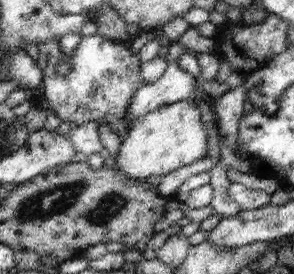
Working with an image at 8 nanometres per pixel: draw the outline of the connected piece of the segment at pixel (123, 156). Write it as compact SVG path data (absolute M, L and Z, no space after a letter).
M189 100L169 104L138 117L114 156L125 177L139 180L167 175L203 157L210 157L207 152L207 131L195 103Z

